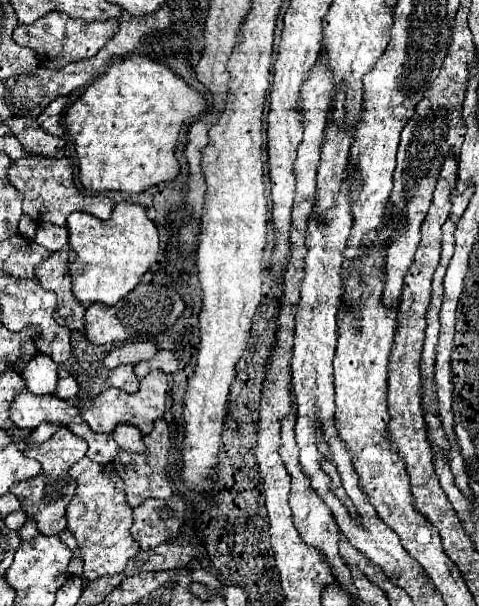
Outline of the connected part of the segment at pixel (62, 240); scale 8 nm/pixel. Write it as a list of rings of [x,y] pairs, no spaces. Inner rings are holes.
[[[37,223],[37,233],[35,233],[35,243],[41,247],[47,247],[47,251],[59,251],[67,245],[67,229],[57,227],[51,223]]]

